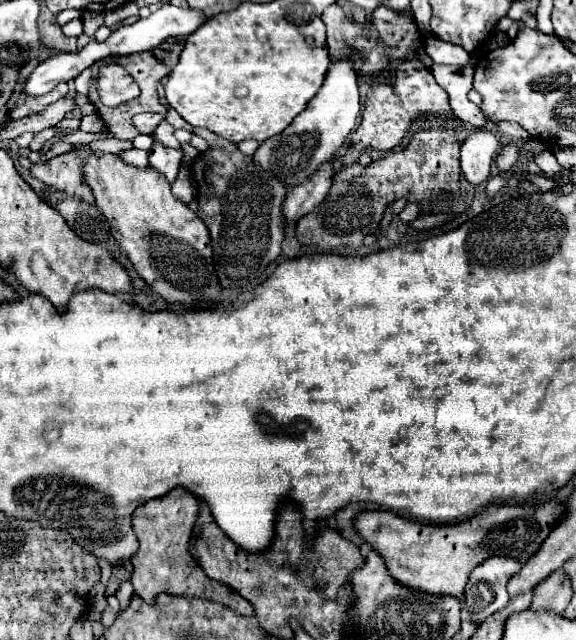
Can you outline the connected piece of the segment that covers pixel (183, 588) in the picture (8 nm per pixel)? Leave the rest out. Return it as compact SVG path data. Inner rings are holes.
M181 487L167 493L165 497L151 499L149 517L143 517L139 513L133 515L133 529L139 539L139 551L131 559L133 565L131 583L135 587L135 595L145 599L145 603L155 603L155 599L161 593L179 597L199 597L221 603L239 615L253 615L253 607L249 601L245 601L227 585L209 579L191 557L189 539L193 535L197 517L199 517L199 501Z

